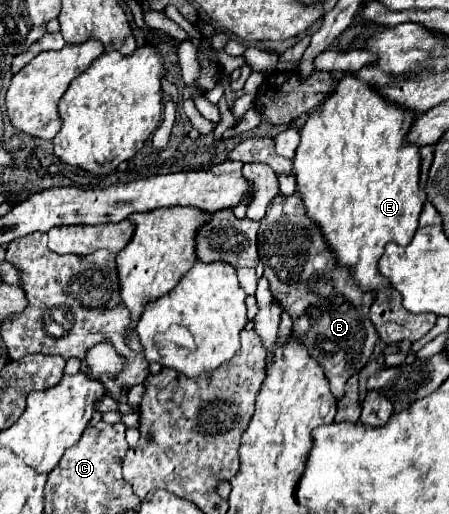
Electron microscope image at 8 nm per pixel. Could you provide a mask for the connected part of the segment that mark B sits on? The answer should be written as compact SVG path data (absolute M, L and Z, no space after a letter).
M298 193L290 197L276 195L270 201L266 217L260 221L258 253L272 295L294 321L294 335L324 367L330 391L340 401L346 381L370 361L378 341L378 331L368 319L374 293L360 291L352 277L348 279L348 269L336 267L336 259L328 251L320 229L306 217Z

